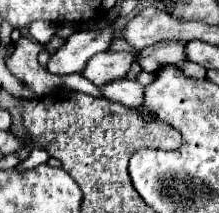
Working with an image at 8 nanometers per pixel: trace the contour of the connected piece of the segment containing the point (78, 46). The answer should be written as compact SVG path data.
M110 21L104 23L104 29L98 33L92 31L76 31L72 33L66 43L50 57L46 69L54 75L68 75L68 73L82 73L88 59L100 51L106 51L112 41Z

